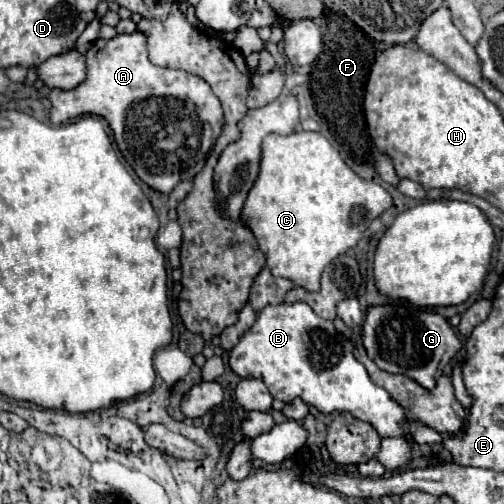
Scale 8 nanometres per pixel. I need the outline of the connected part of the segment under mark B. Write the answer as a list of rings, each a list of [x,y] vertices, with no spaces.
[[[294,302],[262,308],[252,328],[230,350],[228,364],[240,378],[264,380],[268,392],[286,404],[302,398],[324,414],[350,412],[358,420],[370,422],[382,438],[404,436],[400,428],[400,422],[406,420],[404,408],[370,380],[364,364],[354,358],[352,350],[352,340],[340,334],[330,320],[316,316],[308,304]]]

